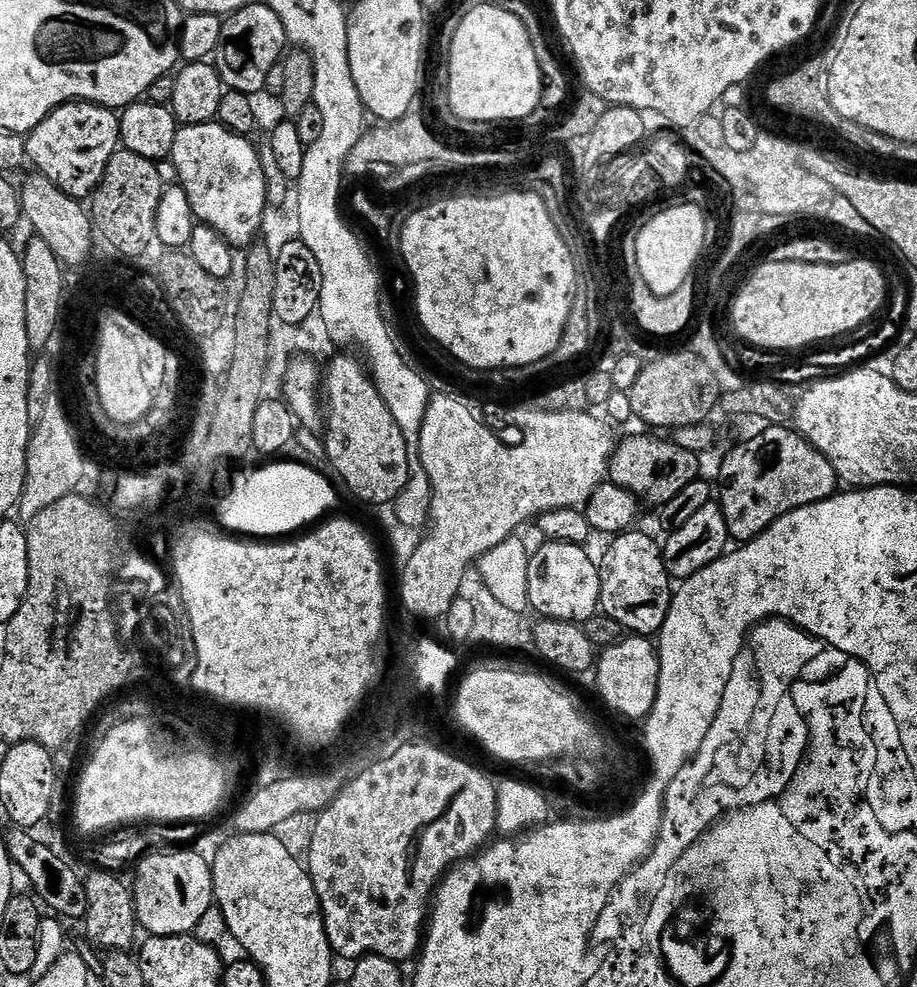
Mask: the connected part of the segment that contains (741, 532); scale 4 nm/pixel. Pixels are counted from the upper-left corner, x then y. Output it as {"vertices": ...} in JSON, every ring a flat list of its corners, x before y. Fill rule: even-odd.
{"vertices":[[795,427,764,428,765,432,757,434,753,440,732,448,724,456,720,464,720,488,718,484,718,503,725,515,729,537,736,542,747,542,762,534,778,518,790,514,790,510,798,510,802,506,810,506,814,502,822,502,836,495,838,477,834,466,809,442,801,436]]}

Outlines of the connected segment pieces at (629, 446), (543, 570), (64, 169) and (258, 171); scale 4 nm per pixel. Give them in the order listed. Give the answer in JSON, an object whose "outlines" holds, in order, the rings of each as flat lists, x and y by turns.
{"outlines":[[[659,435,628,436,612,449,612,460,608,463,607,479,613,484,622,486,622,490,630,490,637,501,645,505,659,506,670,502,678,490,690,486,690,482,701,479,701,457,697,453,686,450,675,439,659,440]],[[554,542,541,543,541,548,528,557,528,602,531,611,543,619,582,625,598,612,600,606,600,569,595,559,588,557,588,548,579,544]],[[73,102,54,109,45,120,27,133,24,150,35,171,45,176,58,190,84,202,95,192,106,174,110,158,121,147,120,118,101,104]],[[213,122,211,124,185,124,177,127,176,137,174,138,174,150,171,154,171,161,177,168,177,178,179,180,179,187,186,190,186,194,190,198,190,206,192,207,192,213,195,214,197,221,201,224,206,224,218,230,218,234,222,234,228,240,228,243,233,246,248,246,253,243,261,235,261,228,263,226,263,214,266,208,269,206,268,195,266,194,266,174,262,174,262,162,260,161,260,154,257,145,252,145,253,141,246,136,239,136,234,134,228,128,225,128,223,124,219,122]]]}

